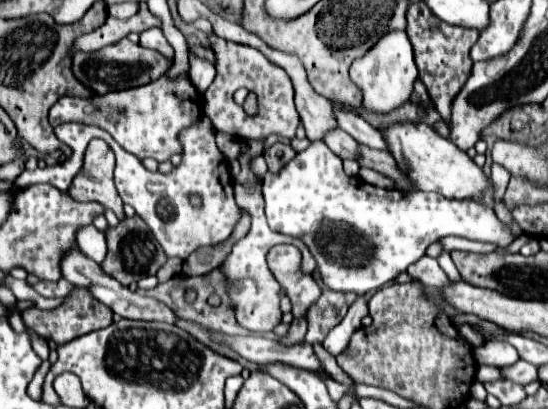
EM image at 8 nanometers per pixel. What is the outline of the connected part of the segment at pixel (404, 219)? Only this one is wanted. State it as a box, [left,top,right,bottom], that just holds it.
[263,141,517,355]

